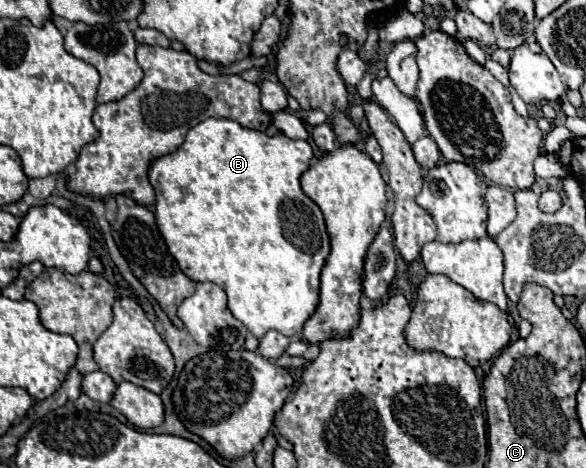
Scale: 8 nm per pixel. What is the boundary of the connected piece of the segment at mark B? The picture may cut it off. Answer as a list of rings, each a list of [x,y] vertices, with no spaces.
[[[205,119],[205,121],[201,121],[201,123],[197,123],[195,127],[189,129],[189,133],[185,137],[185,143],[175,153],[157,157],[149,167],[149,181],[151,181],[153,191],[155,191],[155,205],[153,205],[155,223],[157,223],[161,235],[167,243],[167,249],[177,259],[181,271],[189,279],[193,279],[193,281],[211,281],[211,283],[217,283],[219,287],[223,287],[227,297],[229,297],[231,313],[255,337],[261,337],[271,329],[281,331],[287,337],[301,337],[303,325],[315,313],[315,309],[319,305],[321,271],[323,271],[323,267],[327,263],[327,257],[331,253],[331,241],[329,241],[329,233],[327,233],[321,209],[303,193],[303,189],[299,185],[299,177],[307,169],[307,165],[311,165],[311,159],[313,159],[313,149],[307,141],[293,141],[283,133],[267,137],[263,131],[247,129],[247,127],[243,127],[241,123],[237,123],[233,119]]]

